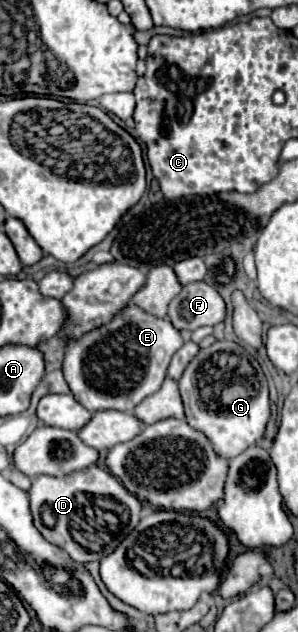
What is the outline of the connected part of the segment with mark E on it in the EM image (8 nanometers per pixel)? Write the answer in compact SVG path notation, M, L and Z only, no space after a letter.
M128 304L108 324L68 340L62 372L74 398L90 412L132 412L146 396L162 386L170 358L182 344L180 330L168 318L152 316L136 304Z

